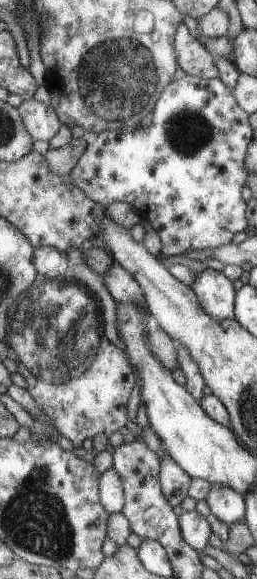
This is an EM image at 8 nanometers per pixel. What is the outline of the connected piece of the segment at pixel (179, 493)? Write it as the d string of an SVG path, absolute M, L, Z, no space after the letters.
M170 454L162 456L160 462L160 482L164 494L172 506L181 506L189 496L193 478Z

